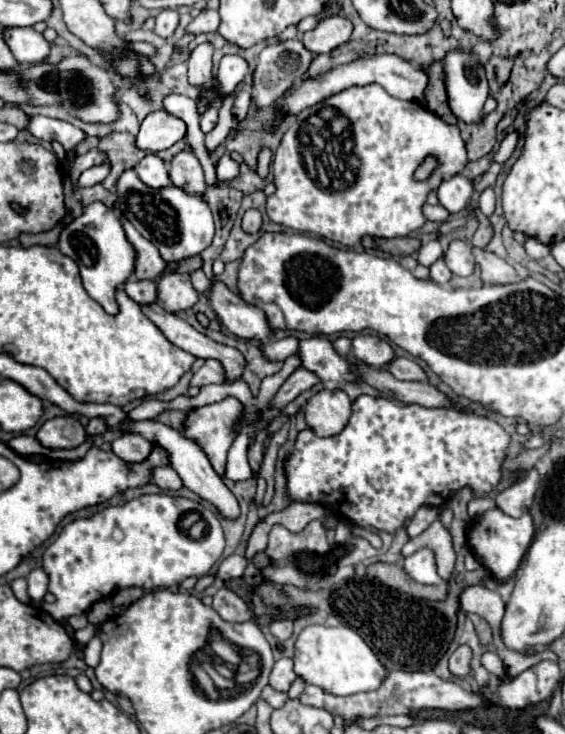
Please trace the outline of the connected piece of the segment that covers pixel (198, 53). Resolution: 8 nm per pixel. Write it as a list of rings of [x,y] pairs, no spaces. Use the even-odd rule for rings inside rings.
[[[210,42],[198,44],[188,58],[188,80],[194,86],[200,86],[200,90],[212,88],[216,80],[212,78],[212,54],[214,46]]]

